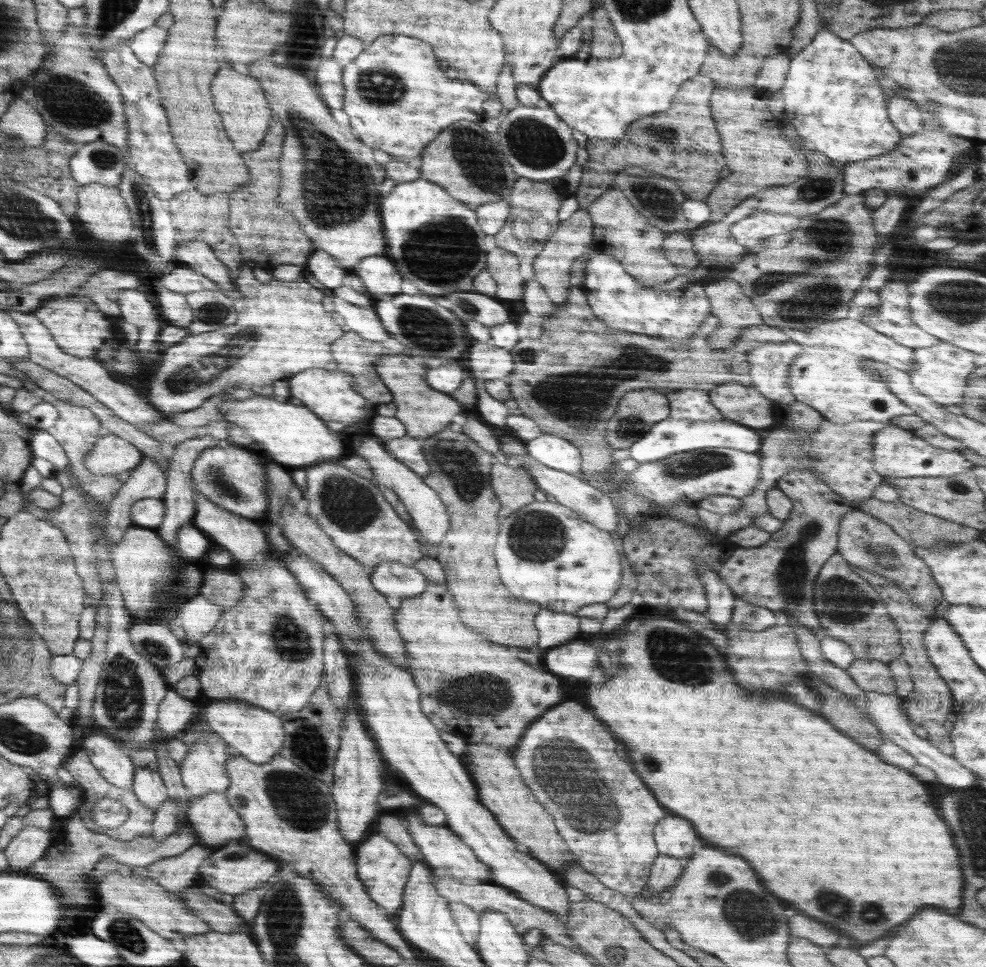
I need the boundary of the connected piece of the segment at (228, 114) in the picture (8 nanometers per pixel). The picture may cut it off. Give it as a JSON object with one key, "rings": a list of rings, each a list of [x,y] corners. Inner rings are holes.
{"rings":[[[220,61],[220,68],[211,82],[211,93],[215,109],[220,113],[223,127],[234,148],[241,153],[255,151],[262,144],[270,121],[274,119],[260,83],[244,70],[233,69],[226,63],[222,66]]]}

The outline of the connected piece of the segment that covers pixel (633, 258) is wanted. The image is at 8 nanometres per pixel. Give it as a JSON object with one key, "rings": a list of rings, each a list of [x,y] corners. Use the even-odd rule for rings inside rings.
{"rings":[[[610,188],[587,208],[593,222],[594,244],[600,252],[608,252],[624,264],[624,270],[634,278],[642,280],[646,286],[656,286],[676,278],[676,266],[664,256],[664,232],[654,228],[632,203],[624,198],[620,190]],[[644,270],[644,272],[642,272]]]}

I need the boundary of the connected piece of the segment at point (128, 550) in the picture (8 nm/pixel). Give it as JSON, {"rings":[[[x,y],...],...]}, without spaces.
{"rings":[[[132,524],[126,529],[123,539],[112,547],[111,558],[125,607],[132,618],[150,621],[150,618],[156,618],[158,612],[162,614],[161,608],[168,606],[168,597],[161,594],[157,586],[171,577],[171,566],[167,546],[156,530]]]}

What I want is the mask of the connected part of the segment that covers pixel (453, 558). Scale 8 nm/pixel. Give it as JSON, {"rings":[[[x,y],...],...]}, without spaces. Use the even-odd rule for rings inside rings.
{"rings":[[[446,428],[429,436],[422,442],[422,453],[428,460],[430,472],[423,477],[423,481],[441,498],[450,517],[450,526],[444,540],[437,546],[436,560],[440,562],[445,577],[448,580],[448,590],[456,598],[456,606],[460,612],[460,618],[464,624],[474,628],[474,632],[480,632],[488,636],[488,640],[504,646],[516,646],[516,648],[530,648],[538,644],[538,630],[534,626],[534,618],[540,610],[540,604],[532,604],[526,600],[512,598],[504,584],[498,578],[498,566],[494,560],[494,544],[499,533],[501,520],[499,513],[501,502],[498,500],[491,483],[491,468],[495,458],[488,452],[484,452],[474,439],[463,432],[454,432]]]}

